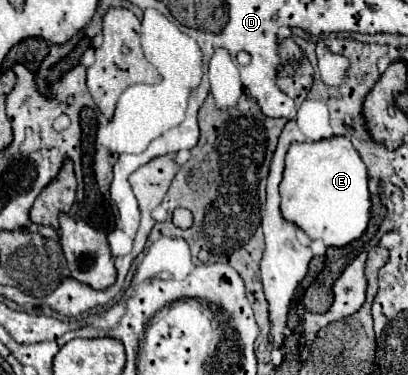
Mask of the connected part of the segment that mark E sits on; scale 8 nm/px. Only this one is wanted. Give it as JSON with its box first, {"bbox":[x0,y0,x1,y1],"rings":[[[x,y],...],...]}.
{"bbox":[280,136,370,246],"rings":[[[332,136],[318,142],[294,142],[286,154],[286,170],[280,182],[282,216],[300,226],[312,240],[322,240],[326,246],[346,246],[360,238],[370,220],[368,174],[362,158],[346,136]]]}

